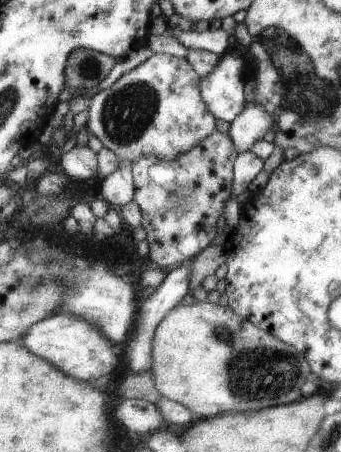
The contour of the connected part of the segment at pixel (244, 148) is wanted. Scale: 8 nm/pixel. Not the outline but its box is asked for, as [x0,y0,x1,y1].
[228,104,272,154]

